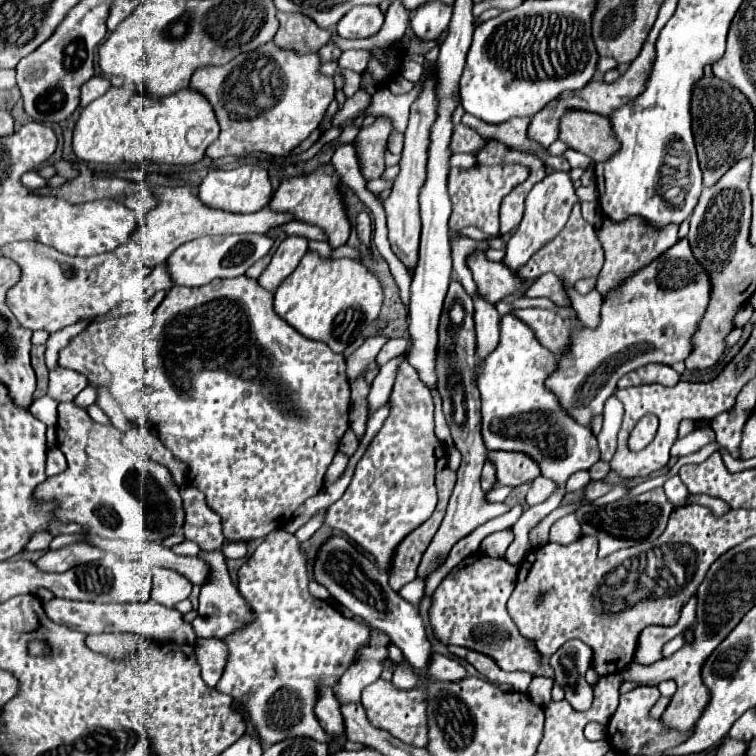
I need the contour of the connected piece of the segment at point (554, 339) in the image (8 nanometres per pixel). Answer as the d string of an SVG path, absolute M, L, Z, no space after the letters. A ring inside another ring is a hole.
M542 308L512 309L512 315L516 315L524 321L542 341L542 345L550 351L564 351L568 345L570 325L556 315L553 310Z

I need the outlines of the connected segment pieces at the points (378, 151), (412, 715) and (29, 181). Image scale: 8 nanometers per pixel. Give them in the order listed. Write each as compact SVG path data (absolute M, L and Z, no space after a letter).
M378 117L372 127L362 127L356 139L352 141L360 165L360 173L366 181L378 179L384 171L384 149L390 131L392 131L390 121Z
M378 679L374 685L366 687L362 691L362 705L366 709L368 721L378 727L386 729L390 735L398 737L400 741L414 745L414 747L426 747L428 743L428 725L426 725L426 693L422 687L414 687L410 691L398 691L390 685L390 681Z
M30 171L25 173L21 177L21 181L24 186L32 189L45 187L47 185L47 180L40 177L36 171Z

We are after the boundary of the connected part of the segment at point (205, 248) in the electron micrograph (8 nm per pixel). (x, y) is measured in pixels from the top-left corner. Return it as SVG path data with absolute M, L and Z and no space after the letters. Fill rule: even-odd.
M260 233L244 235L222 235L222 237L200 237L180 245L164 263L168 267L168 277L174 285L200 287L218 277L238 277L244 275L250 265L264 257L272 247L272 239Z

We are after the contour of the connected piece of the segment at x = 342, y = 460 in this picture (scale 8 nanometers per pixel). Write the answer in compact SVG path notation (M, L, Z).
M342 451L336 453L336 457L334 457L334 461L332 461L332 465L328 467L326 477L324 477L324 483L326 483L326 485L330 485L330 483L334 483L334 481L340 479L340 475L344 473L344 469L346 469L346 465L348 465L348 459L350 459L350 457L348 457L346 453L342 453Z

